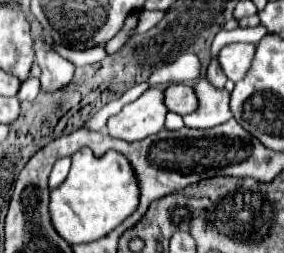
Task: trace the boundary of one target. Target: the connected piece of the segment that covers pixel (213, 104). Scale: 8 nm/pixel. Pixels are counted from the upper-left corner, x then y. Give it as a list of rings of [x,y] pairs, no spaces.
[[[200,77],[194,85],[194,93],[198,97],[198,109],[190,115],[184,115],[184,125],[192,129],[210,129],[226,123],[232,117],[228,105],[228,91],[216,89],[208,83],[206,77]]]

